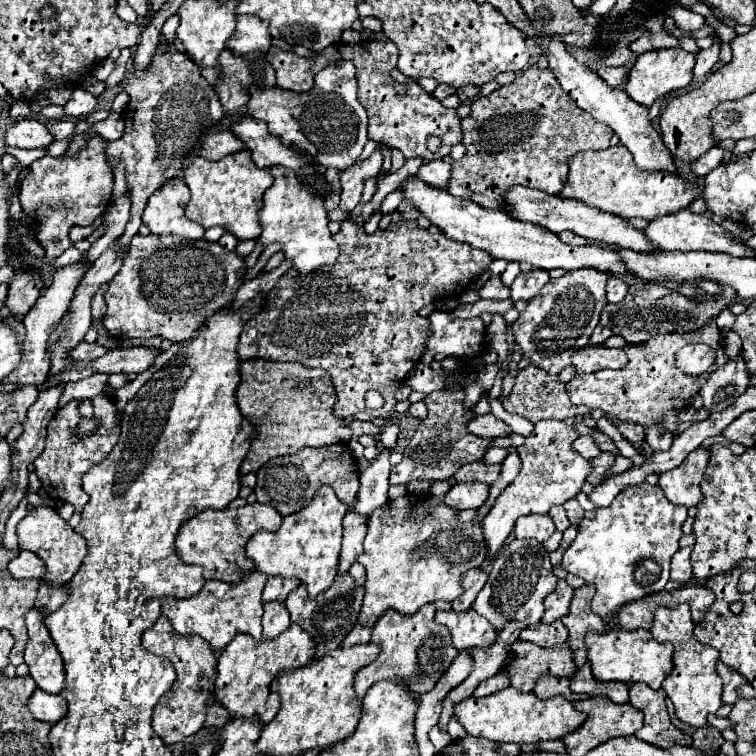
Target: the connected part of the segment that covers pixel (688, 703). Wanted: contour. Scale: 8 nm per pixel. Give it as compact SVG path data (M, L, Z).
M679 605L675 609L657 609L655 621L651 625L651 635L655 641L669 641L675 647L673 653L673 671L663 681L663 691L675 705L675 715L691 725L691 727L703 727L707 723L709 713L717 713L721 707L721 679L715 673L715 663L719 661L719 651L707 645L701 645L693 635L693 621L689 605Z

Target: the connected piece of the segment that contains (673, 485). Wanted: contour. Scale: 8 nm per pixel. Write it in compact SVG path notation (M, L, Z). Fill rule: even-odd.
M699 447L697 451L689 453L677 469L661 473L659 487L663 495L675 505L683 505L683 507L699 505L703 499L699 483L707 469L707 459L709 459L709 451Z

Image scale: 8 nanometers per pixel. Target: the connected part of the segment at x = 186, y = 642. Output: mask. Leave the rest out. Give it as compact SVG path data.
M163 615L157 619L157 623L151 629L147 629L143 633L141 641L147 649L151 649L151 651L157 649L157 655L169 659L177 671L177 679L175 679L173 687L155 705L151 725L155 729L155 733L167 745L179 743L187 735L197 733L205 725L205 713L207 713L207 705L209 705L209 697L211 697L213 675L217 675L215 673L217 657L201 637L197 635L183 637L183 635L175 633L173 627L169 625L169 619L165 619Z

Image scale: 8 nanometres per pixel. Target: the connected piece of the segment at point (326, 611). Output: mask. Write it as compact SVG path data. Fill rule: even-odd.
M337 575L335 583L315 599L307 599L309 595L305 591L305 585L299 585L297 591L293 591L293 595L289 595L289 599L285 601L285 607L291 613L291 621L311 635L311 639L315 641L315 649L331 651L341 645L341 641L357 623L357 613L361 607L363 593L365 593L363 587L357 587L349 575Z

